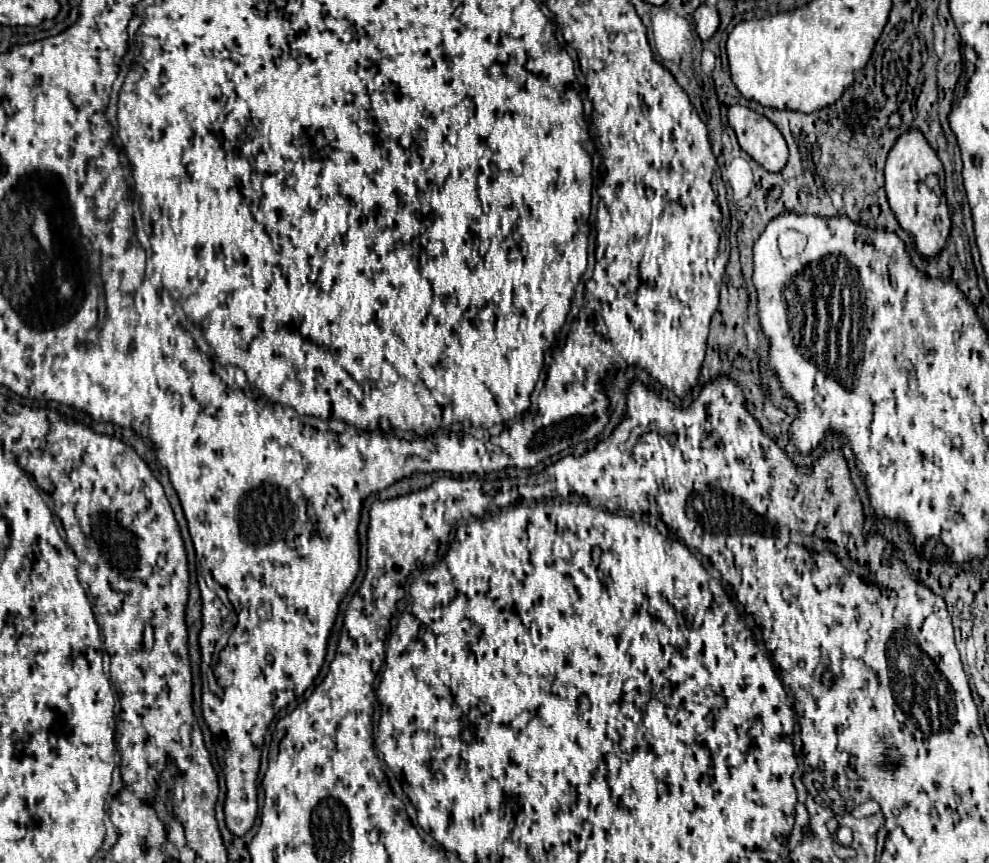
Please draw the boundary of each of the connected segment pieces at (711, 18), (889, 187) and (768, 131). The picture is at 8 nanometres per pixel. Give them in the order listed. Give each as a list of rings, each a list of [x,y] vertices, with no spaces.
[[[700,4],[694,12],[694,22],[696,22],[698,36],[702,38],[702,42],[706,42],[718,28],[718,10],[714,6]]]
[[[908,130],[908,134],[902,134],[886,158],[886,194],[890,208],[894,210],[900,226],[914,236],[916,250],[926,256],[934,258],[942,246],[946,244],[946,238],[950,234],[950,212],[946,204],[946,196],[940,192],[934,192],[926,186],[926,176],[938,174],[944,176],[944,166],[934,152],[934,148],[928,144],[924,134],[920,130]]]
[[[732,106],[728,110],[728,122],[738,136],[742,150],[762,168],[768,172],[780,172],[786,166],[788,146],[780,130],[768,118],[746,106]]]

